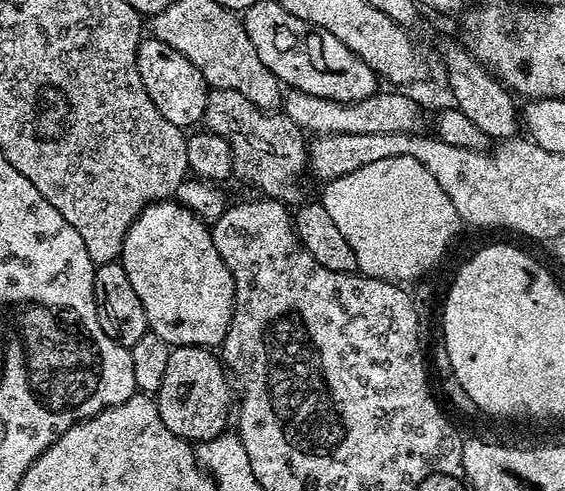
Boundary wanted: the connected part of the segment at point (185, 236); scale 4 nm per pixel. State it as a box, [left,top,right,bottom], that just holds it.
[120,199,234,346]

